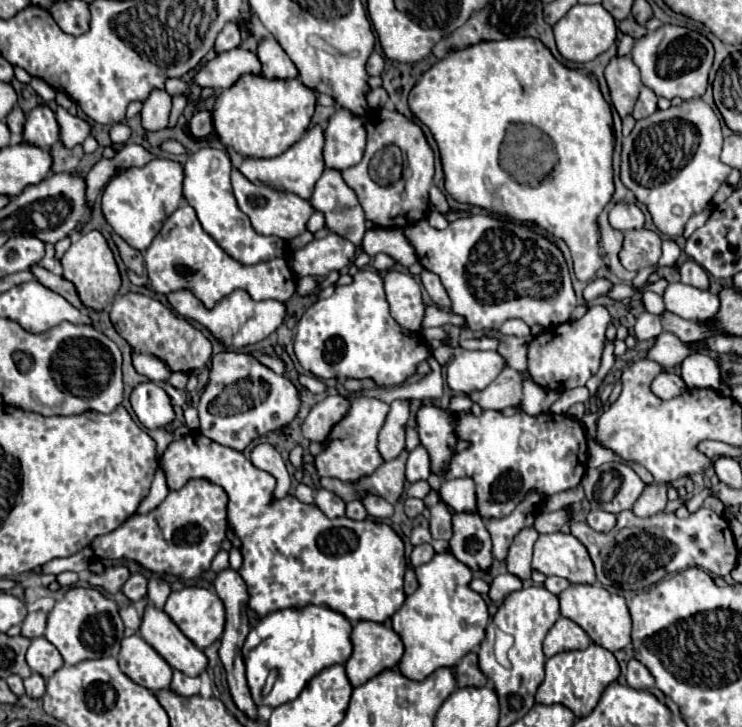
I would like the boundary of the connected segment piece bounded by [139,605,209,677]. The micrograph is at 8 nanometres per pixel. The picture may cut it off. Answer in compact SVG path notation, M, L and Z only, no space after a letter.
M149 605L141 623L141 637L177 671L187 677L199 677L207 669L207 657L197 649L169 619L165 611Z

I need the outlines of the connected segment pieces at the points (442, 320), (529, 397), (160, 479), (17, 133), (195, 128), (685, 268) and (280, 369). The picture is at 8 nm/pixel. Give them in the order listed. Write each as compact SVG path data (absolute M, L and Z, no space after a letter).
M427 307L425 319L423 319L423 329L425 327L439 327L439 325L455 325L455 327L465 327L465 317L461 315L445 315L439 307Z
M521 373L521 377L523 377L523 399L519 401L517 407L527 415L547 413L549 407L559 399L559 393L533 383L529 373Z
M159 467L157 473L155 473L151 491L149 491L149 495L143 499L143 503L139 505L137 513L149 513L149 511L153 511L167 495L169 495L169 487L167 487L167 479L165 479L165 471L161 471L161 467Z
M13 107L13 111L7 115L7 127L13 133L13 143L23 139L23 125L25 125L25 115L19 107Z
M197 111L197 113L193 115L193 119L189 121L187 129L189 129L189 135L191 135L193 139L203 139L203 137L211 135L211 133L213 133L211 113L209 113L209 111Z
M685 261L685 263L681 265L679 273L681 273L681 283L709 291L709 277L707 277L707 271L705 271L703 267L699 267L697 263Z
M263 354L258 357L258 360L277 374L284 374L286 372L283 360L276 355L270 356Z

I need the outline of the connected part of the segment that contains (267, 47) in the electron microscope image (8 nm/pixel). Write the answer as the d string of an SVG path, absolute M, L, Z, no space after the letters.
M267 37L259 43L257 57L263 65L263 75L267 79L295 79L297 77L297 67L293 65L293 61L287 57L287 53L281 49L281 45L273 37Z

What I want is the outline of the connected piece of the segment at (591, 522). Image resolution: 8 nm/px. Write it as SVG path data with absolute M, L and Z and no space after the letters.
M593 509L593 511L587 515L587 525L589 525L591 529L595 529L595 531L601 531L601 533L611 531L611 529L615 527L615 523L617 523L615 515L613 515L613 513L607 513L607 511L595 511L595 509Z

